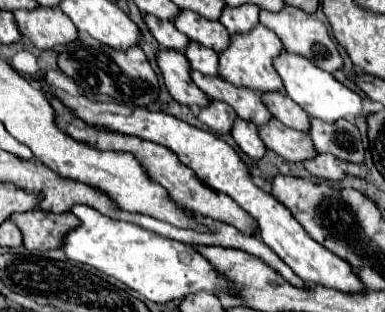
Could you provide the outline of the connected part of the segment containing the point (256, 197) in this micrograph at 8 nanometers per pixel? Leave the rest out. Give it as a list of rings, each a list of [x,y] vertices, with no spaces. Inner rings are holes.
[[[43,82],[43,90],[51,92],[57,96],[63,104],[67,104],[79,118],[83,118],[89,124],[95,124],[105,130],[137,136],[143,140],[151,140],[155,144],[161,144],[175,152],[179,160],[189,166],[197,178],[207,184],[209,188],[215,188],[227,196],[231,196],[247,214],[251,214],[257,220],[257,232],[259,238],[275,250],[275,254],[303,280],[303,282],[317,282],[317,286],[329,286],[335,290],[341,290],[345,294],[363,294],[365,286],[357,278],[357,274],[351,270],[349,262],[341,260],[335,256],[331,250],[315,242],[303,226],[293,218],[293,214],[271,194],[263,192],[251,182],[251,172],[247,164],[239,158],[239,154],[221,138],[215,138],[213,132],[199,130],[175,116],[163,114],[163,112],[151,112],[147,108],[131,108],[131,106],[121,106],[121,104],[103,104],[103,102],[89,102],[83,96],[75,98],[59,88],[53,88],[51,84]]]

